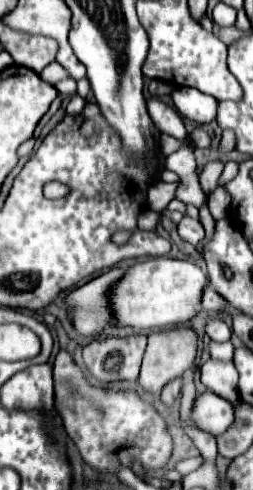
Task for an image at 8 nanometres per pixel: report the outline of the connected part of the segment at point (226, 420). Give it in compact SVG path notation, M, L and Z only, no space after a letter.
M206 390L196 396L190 420L192 426L196 426L198 430L220 436L234 422L234 408L228 400Z

